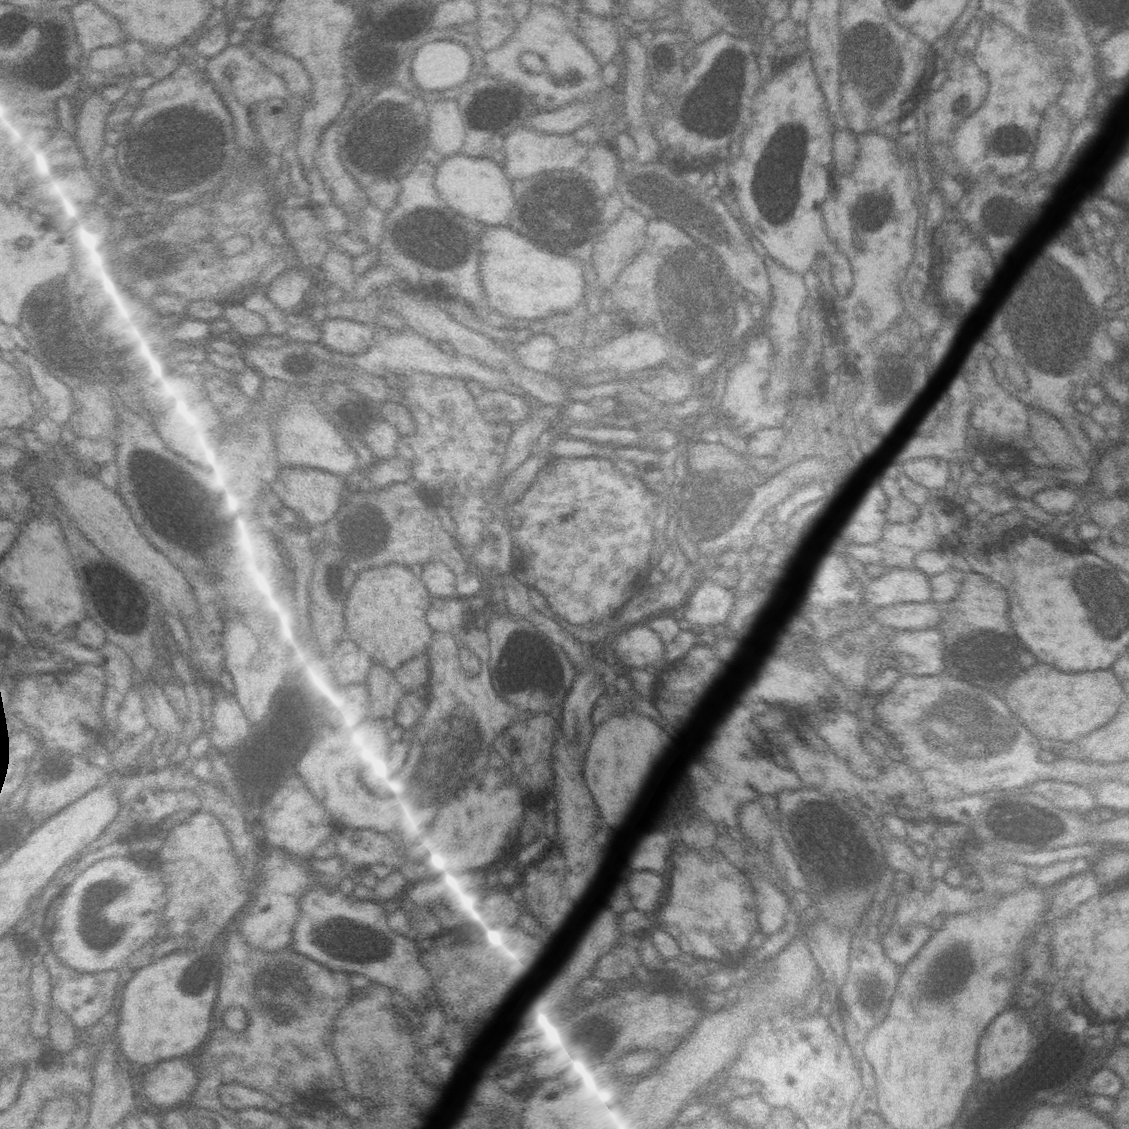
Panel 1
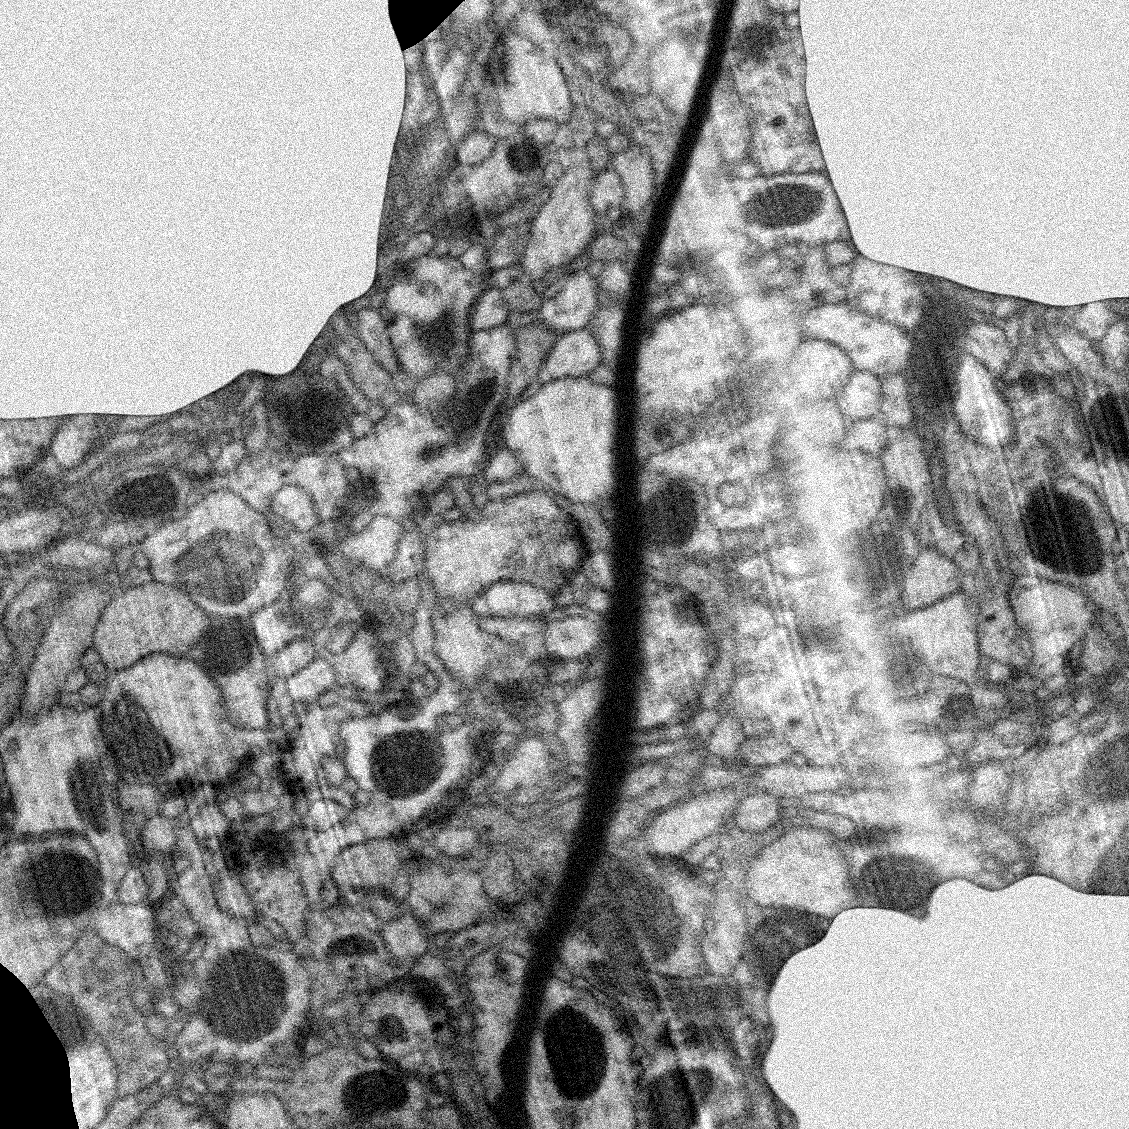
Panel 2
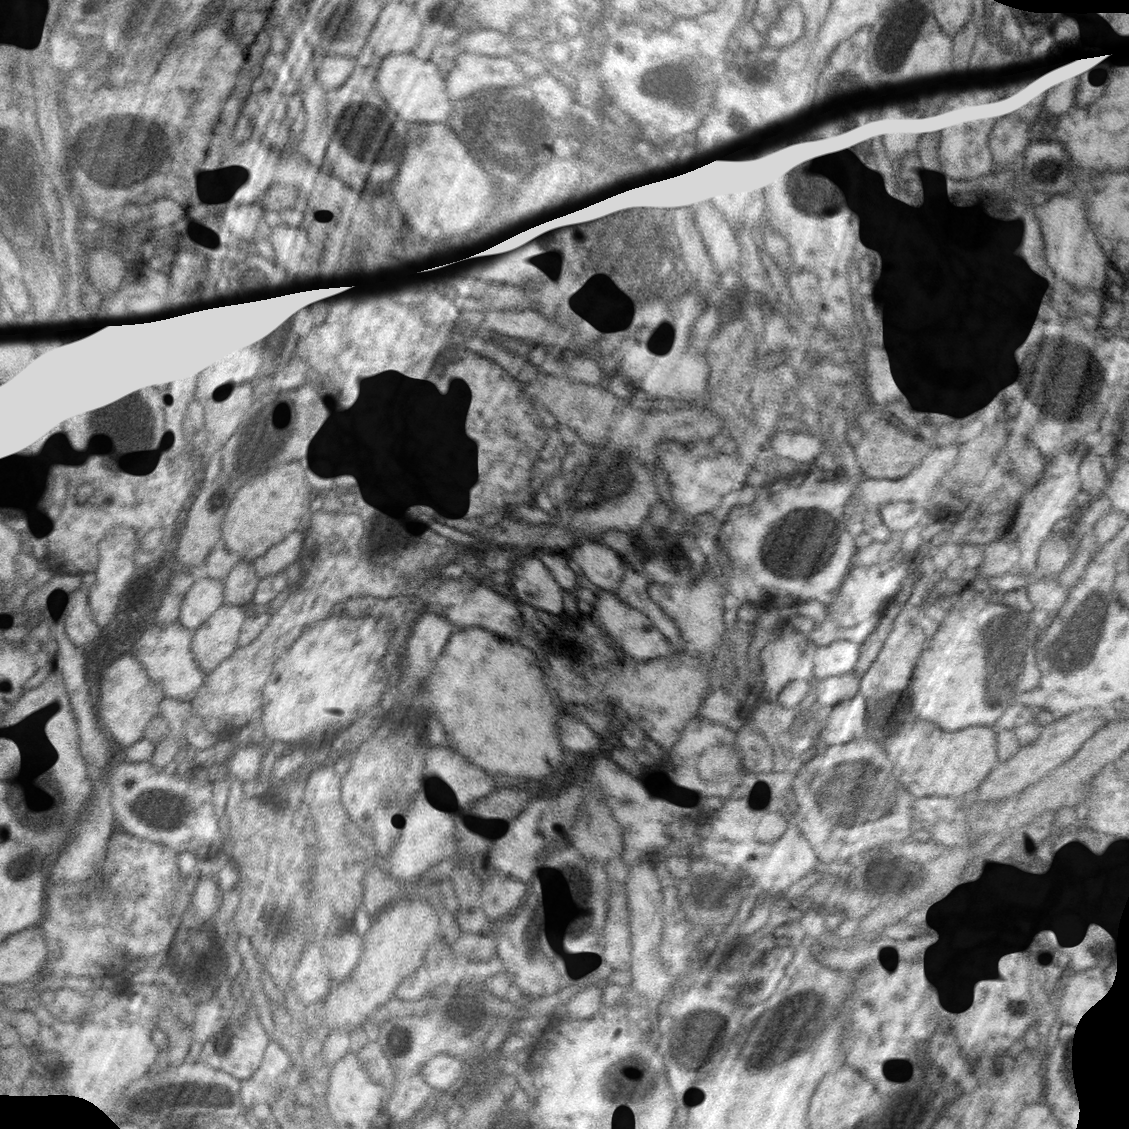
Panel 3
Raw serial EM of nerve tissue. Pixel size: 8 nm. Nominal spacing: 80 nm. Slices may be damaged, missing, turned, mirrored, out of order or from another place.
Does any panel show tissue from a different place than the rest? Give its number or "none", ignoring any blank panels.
none

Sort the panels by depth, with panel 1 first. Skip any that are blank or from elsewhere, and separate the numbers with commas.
1, 2, 3

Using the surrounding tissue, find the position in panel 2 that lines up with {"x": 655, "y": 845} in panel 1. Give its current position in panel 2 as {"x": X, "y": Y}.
{"x": 476, "y": 358}

